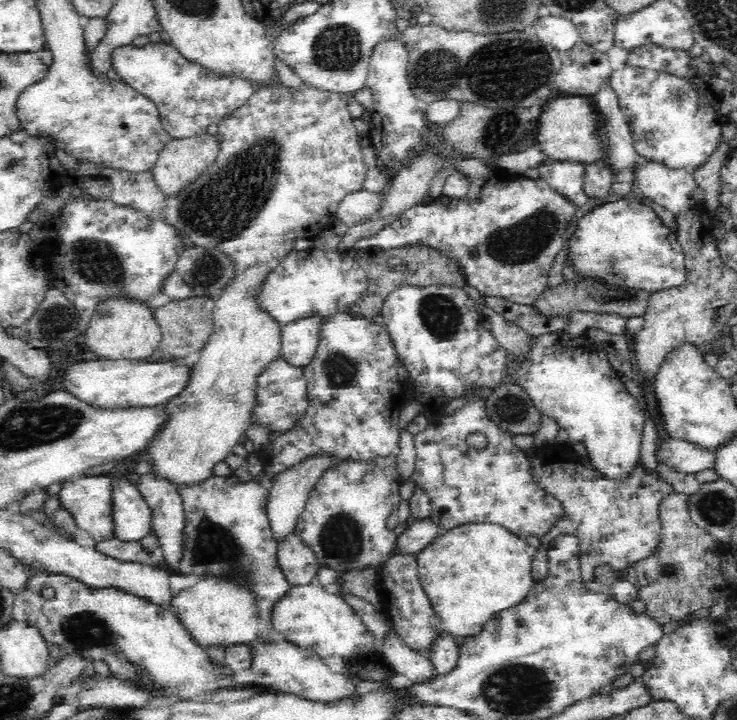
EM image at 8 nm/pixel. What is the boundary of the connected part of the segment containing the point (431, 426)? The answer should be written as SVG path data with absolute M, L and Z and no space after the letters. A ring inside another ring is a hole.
M469 380L464 384L459 397L462 400L462 406L456 409L454 414L440 416L438 424L436 420L428 420L425 430L413 434L416 458L411 480L427 490L431 499L430 516L445 530L462 524L486 522L502 524L514 533L521 534L522 538L525 538L526 534L540 536L548 532L552 526L566 517L567 508L564 502L552 492L539 488L530 478L528 474L529 453L516 450L511 441L512 434L500 430L496 423L492 422L486 410L488 397L482 394L482 385L476 383L476 380ZM472 432L486 435L488 440L486 448L470 448L466 443L466 438Z

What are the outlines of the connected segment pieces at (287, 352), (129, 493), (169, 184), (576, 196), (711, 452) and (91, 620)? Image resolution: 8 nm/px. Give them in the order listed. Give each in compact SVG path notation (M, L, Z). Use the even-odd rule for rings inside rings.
M310 316L282 325L281 358L294 368L306 368L316 354L319 320Z
M126 478L113 481L113 514L116 537L138 540L152 530L153 513L139 489Z
M200 131L194 136L173 139L158 157L156 166L152 172L160 184L160 189L167 193L173 193L190 184L207 166L216 160L220 155L222 144L217 134L208 134L207 131Z
M544 160L537 166L540 176L548 183L548 186L564 196L576 209L582 208L582 206L588 204L589 196L583 189L586 167L587 164L576 161L552 162L550 160Z
M676 437L659 441L655 454L657 462L668 464L687 475L714 470L716 466L715 449L702 448L696 443Z
M26 567L26 582L18 589L13 596L13 619L27 621L31 626L40 628L42 635L46 637L49 643L58 644L64 649L66 653L80 653L84 657L89 658L90 662L95 660L104 660L108 663L109 672L112 672L120 677L130 677L130 679L136 679L140 683L146 685L150 683L156 683L168 687L170 691L169 700L193 700L193 701L208 701L208 694L214 694L220 687L224 687L224 684L232 684L231 672L226 669L226 666L212 664L207 657L207 654L201 648L198 648L192 639L188 636L188 633L180 627L180 623L177 620L177 614L172 606L166 607L160 603L154 603L154 601L136 594L135 592L128 591L128 589L122 587L116 587L116 585L104 585L104 586L92 586L84 582L82 579L68 575L63 572L48 572L44 569L35 569L34 567ZM46 587L54 588L54 598L46 600L42 597L42 589Z

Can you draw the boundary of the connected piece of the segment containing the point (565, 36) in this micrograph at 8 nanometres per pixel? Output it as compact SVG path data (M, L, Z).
M542 12L534 20L532 27L535 28L538 40L552 44L558 51L570 50L581 42L576 26L562 16L551 16Z

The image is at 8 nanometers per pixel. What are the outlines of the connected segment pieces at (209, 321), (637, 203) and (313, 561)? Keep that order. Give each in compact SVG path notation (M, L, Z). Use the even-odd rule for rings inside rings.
M192 296L180 300L171 300L167 304L156 307L154 315L156 315L162 329L160 342L156 346L159 352L180 359L190 356L191 352L201 351L216 328L213 308L214 299Z
M608 198L605 203L592 208L577 222L576 230L568 240L567 255L567 262L584 275L600 275L608 283L644 288L649 294L660 288L680 285L686 276L683 248L677 241L676 231L639 199Z
M293 532L279 538L277 556L292 586L310 583L320 566L315 553Z

